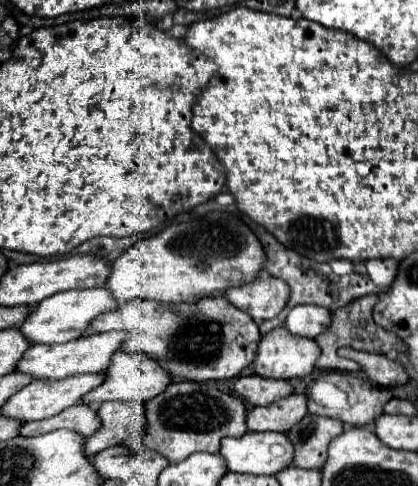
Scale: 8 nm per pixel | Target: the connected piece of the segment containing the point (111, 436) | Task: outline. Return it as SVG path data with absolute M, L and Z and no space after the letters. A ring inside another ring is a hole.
M106 401L98 409L102 427L98 435L86 439L86 455L92 457L108 447L124 443L128 437L142 437L146 433L146 409L144 403ZM136 419L136 427L134 427Z

